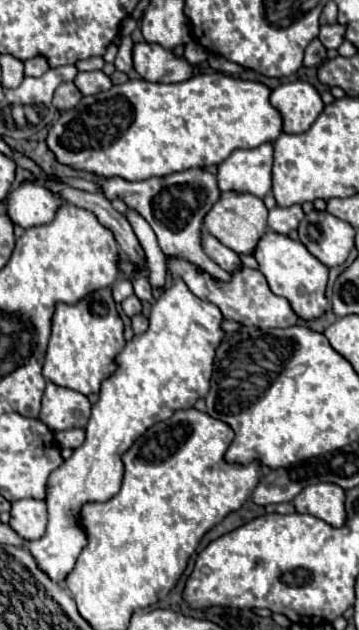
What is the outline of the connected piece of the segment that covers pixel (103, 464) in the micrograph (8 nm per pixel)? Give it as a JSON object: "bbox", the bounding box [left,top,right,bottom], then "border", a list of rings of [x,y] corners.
{"bbox":[28,280,224,582],"border":[[[172,280],[162,296],[154,302],[150,310],[150,326],[144,334],[134,336],[130,342],[126,342],[124,350],[116,358],[118,370],[114,376],[104,380],[100,390],[100,400],[92,406],[92,416],[86,424],[86,442],[74,450],[72,458],[66,460],[52,476],[48,478],[48,528],[46,534],[40,540],[34,540],[28,544],[32,556],[36,558],[40,570],[44,570],[52,580],[64,582],[66,574],[74,568],[78,554],[86,546],[86,534],[78,526],[78,510],[84,502],[104,502],[112,498],[120,490],[124,466],[120,456],[134,444],[138,436],[142,436],[152,424],[160,420],[168,420],[174,412],[192,408],[196,400],[204,398],[210,388],[210,374],[212,364],[216,356],[216,348],[224,340],[224,328],[222,328],[224,316],[220,316],[220,308],[216,304],[208,304],[192,292],[188,292],[188,286],[184,280]]]}

